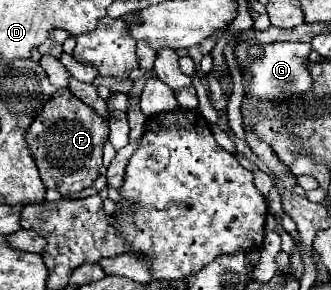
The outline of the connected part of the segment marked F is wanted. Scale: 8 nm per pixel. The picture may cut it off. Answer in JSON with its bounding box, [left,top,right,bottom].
[26,88,110,196]

